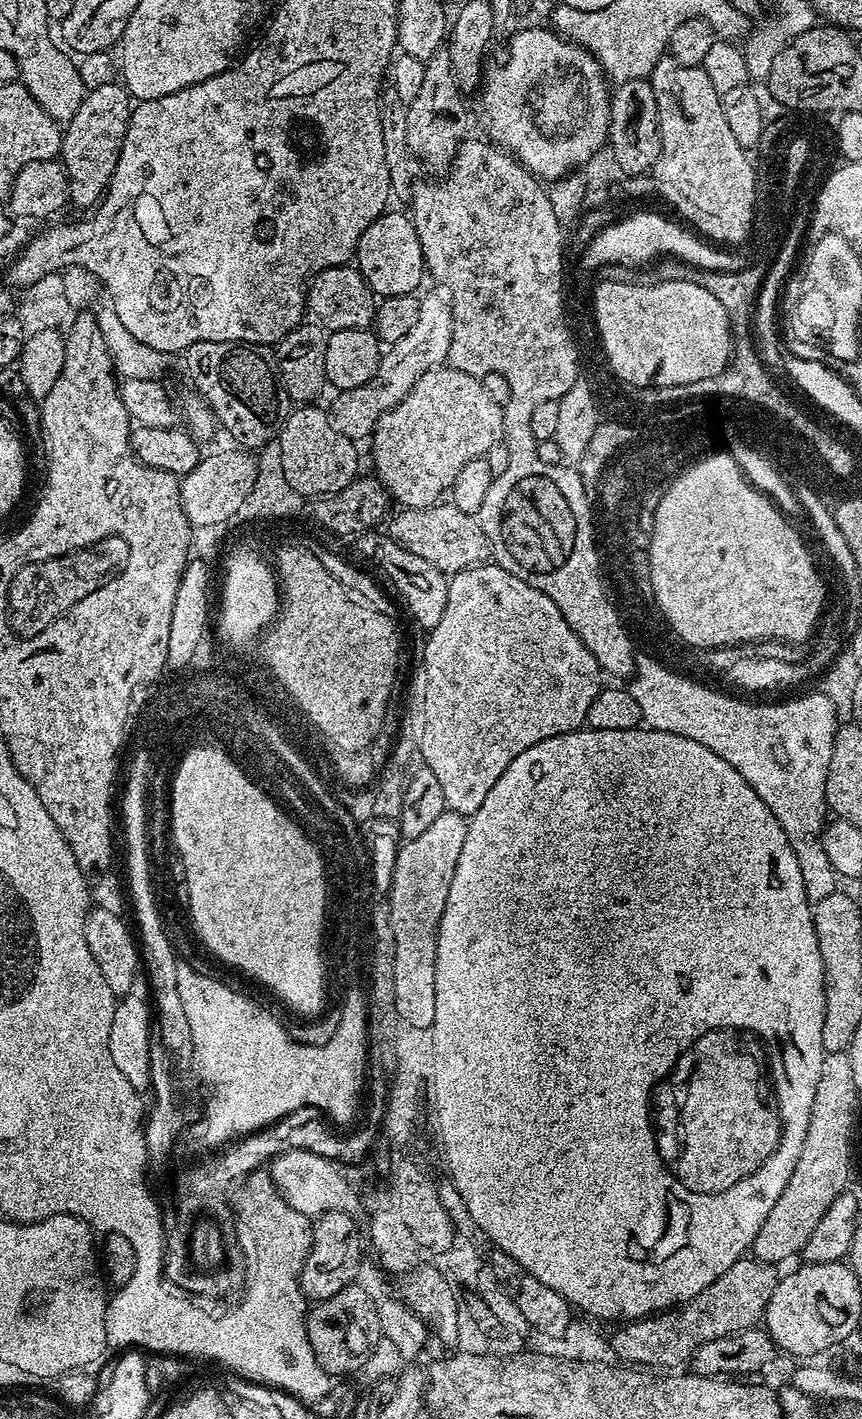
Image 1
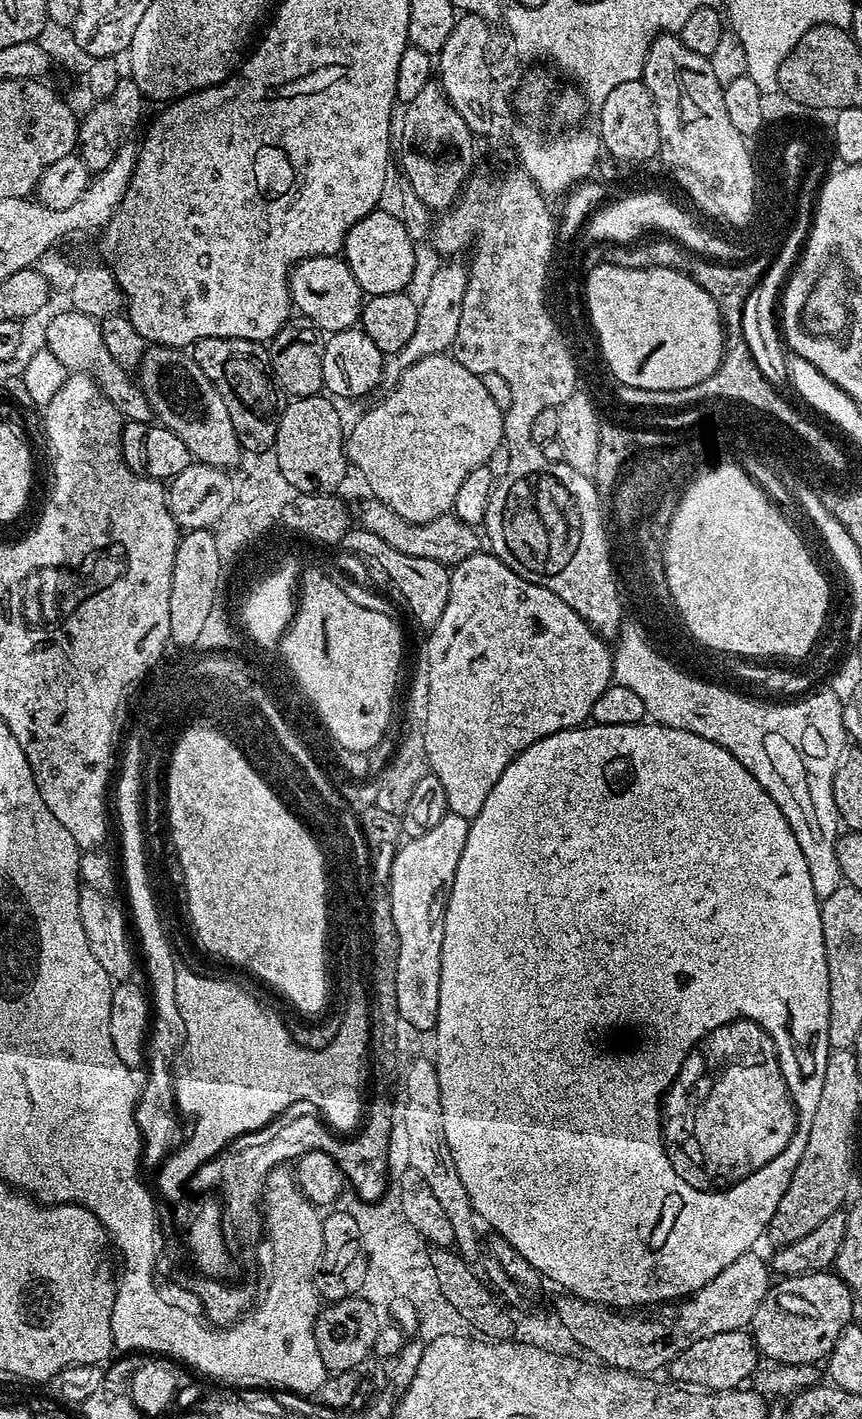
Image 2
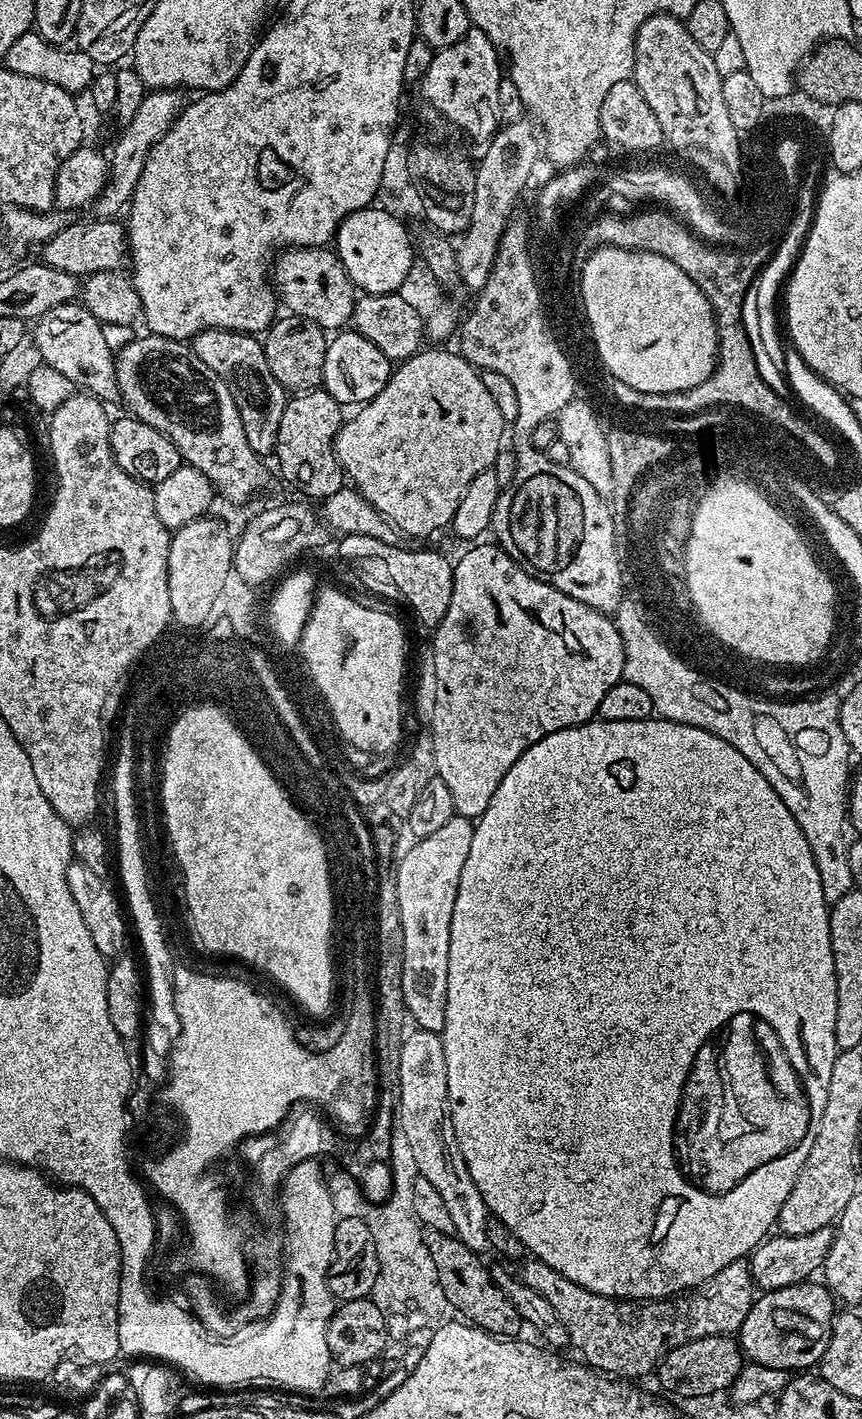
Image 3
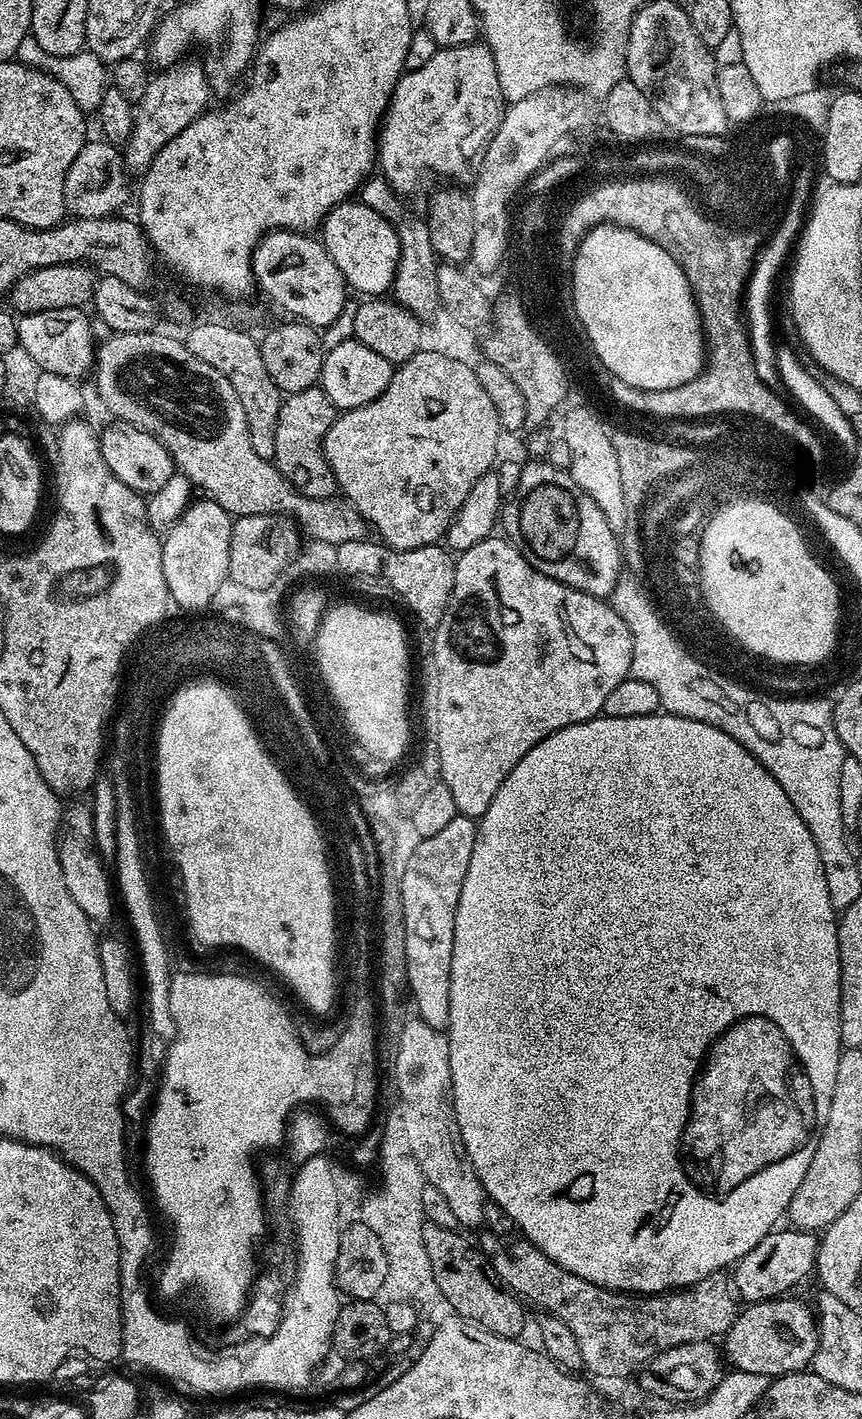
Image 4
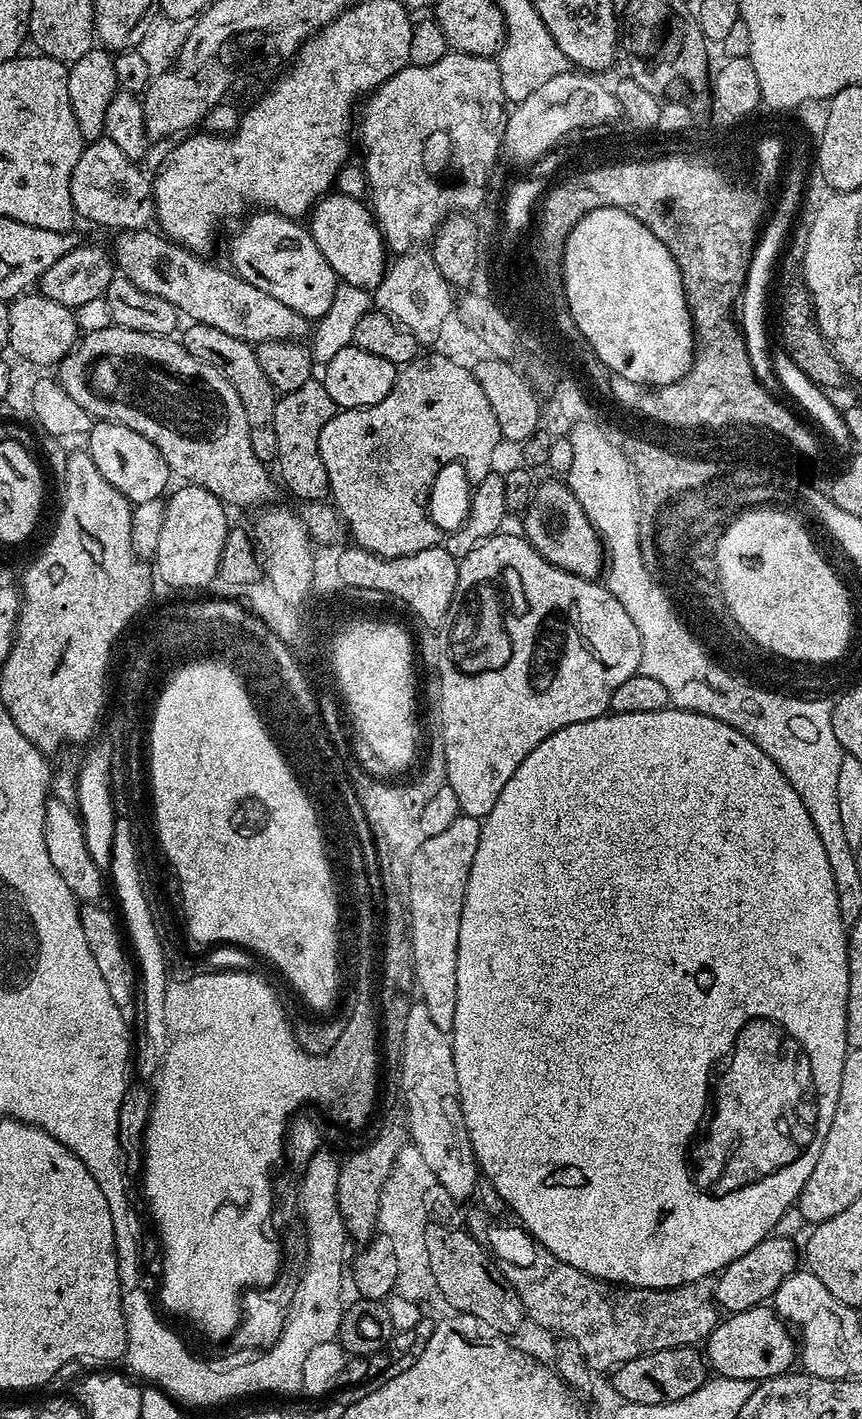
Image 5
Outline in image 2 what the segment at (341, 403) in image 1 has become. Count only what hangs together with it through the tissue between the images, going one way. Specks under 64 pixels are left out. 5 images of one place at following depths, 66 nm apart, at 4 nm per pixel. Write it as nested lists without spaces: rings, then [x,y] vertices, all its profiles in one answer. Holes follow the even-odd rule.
[[[456,262],[444,263],[448,264],[442,265],[433,274],[432,281],[428,284],[428,293],[425,294],[424,300],[419,301],[418,326],[414,329],[410,342],[406,342],[401,350],[391,352],[385,357],[383,383],[387,387],[395,387],[401,374],[421,358],[443,355],[449,351],[458,334],[458,322],[462,318],[462,298],[466,298],[468,285],[468,268],[465,265],[452,264]]]

